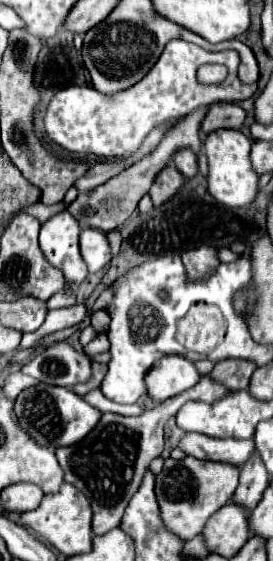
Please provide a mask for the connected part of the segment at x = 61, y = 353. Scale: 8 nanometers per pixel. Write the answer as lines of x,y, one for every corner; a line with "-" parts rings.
56,342
38,356
34,356
28,364
24,364
20,372
40,382
68,388
78,382
90,380
92,360
86,354
76,352
66,342

